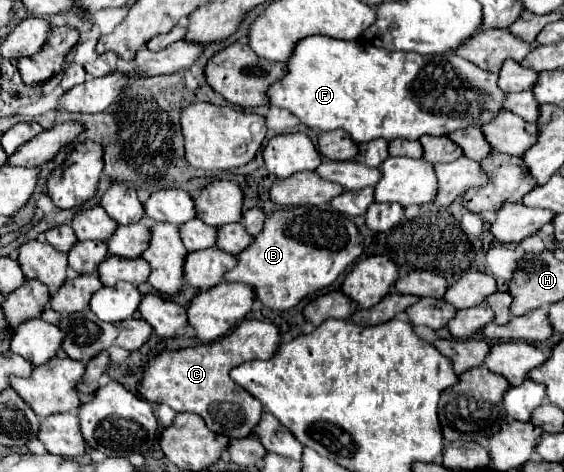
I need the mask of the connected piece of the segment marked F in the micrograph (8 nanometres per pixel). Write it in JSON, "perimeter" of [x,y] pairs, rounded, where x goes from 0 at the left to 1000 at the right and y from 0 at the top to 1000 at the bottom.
{"perimeter":[[[546,76],[525,89],[518,119],[507,127],[507,140],[507,157],[475,186],[475,216],[482,225],[511,233],[546,271],[606,271],[635,305],[667,292],[681,292],[688,301],[702,292],[741,297],[748,284],[787,288],[823,267],[855,267],[887,237],[894,212],[894,195],[887,195],[879,182],[879,157],[858,153],[837,131],[798,114],[748,119],[738,110],[691,110],[635,85]]]}

